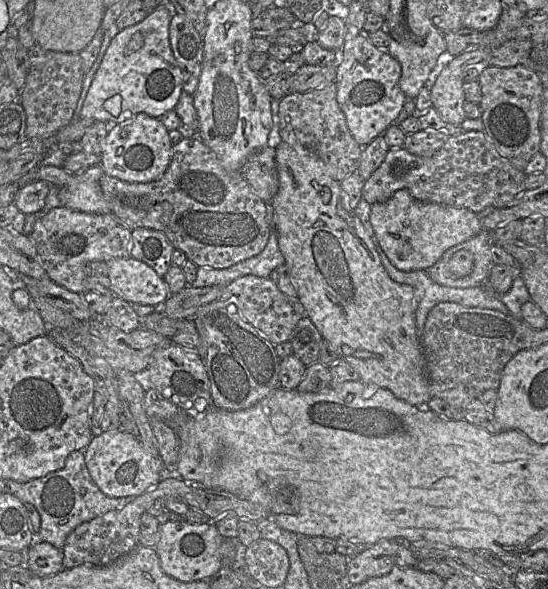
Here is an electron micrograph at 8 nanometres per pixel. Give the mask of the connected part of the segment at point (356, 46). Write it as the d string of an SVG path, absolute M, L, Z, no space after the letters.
M346 24L342 52L343 59L335 79L336 98L351 134L360 146L367 146L377 136L384 134L407 101L399 86L402 67L389 52L374 46L368 39L368 34L358 31L350 24Z

